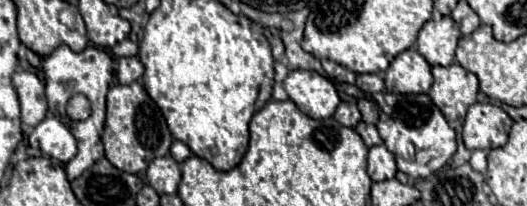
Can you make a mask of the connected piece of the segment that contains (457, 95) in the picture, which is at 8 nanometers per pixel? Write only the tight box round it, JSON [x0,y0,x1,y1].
[429,64,479,120]

